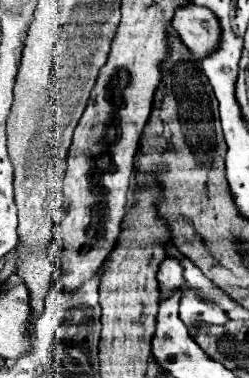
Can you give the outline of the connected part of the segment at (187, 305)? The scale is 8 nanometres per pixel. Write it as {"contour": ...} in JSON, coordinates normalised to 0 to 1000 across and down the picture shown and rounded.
{"contour":[[[751,762],[735,772],[735,788],[727,788],[727,815],[719,815],[719,836],[727,847],[759,862],[767,873],[767,889],[783,884],[783,852],[831,852],[831,857],[904,857],[920,847],[920,836],[855,810],[847,799],[815,794],[791,783],[791,767],[775,762]]]}

